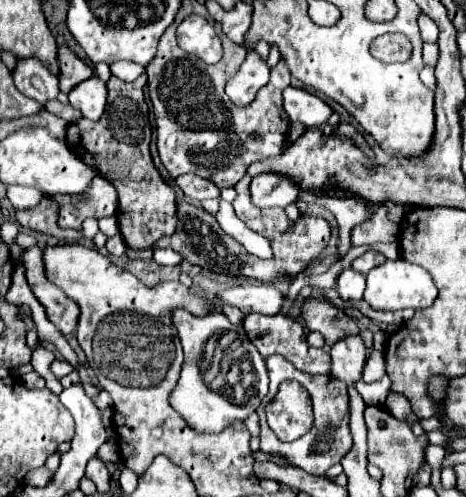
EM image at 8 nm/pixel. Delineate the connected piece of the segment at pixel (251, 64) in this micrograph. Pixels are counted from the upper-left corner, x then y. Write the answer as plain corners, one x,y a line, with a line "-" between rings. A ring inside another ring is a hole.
254,50
248,52
246,62
240,66
240,72
228,82
226,92
234,98
236,104
248,104
250,98
256,96
258,88
262,88
270,80
270,68
260,62

